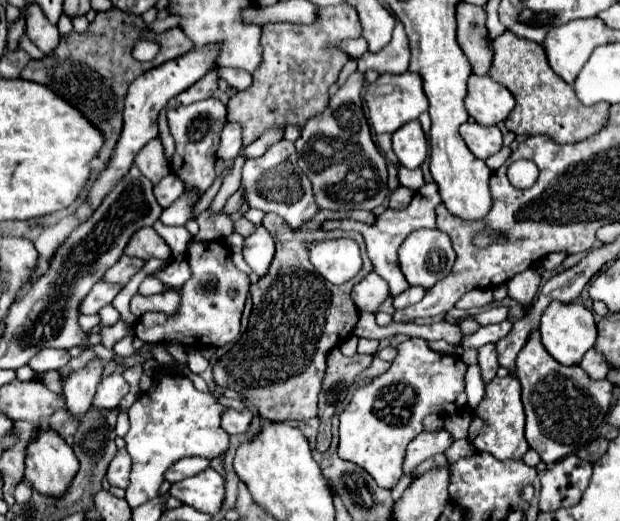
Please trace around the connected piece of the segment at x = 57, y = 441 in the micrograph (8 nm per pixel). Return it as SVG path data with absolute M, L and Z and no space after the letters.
M42 428L36 434L36 440L28 446L28 456L26 456L26 480L32 484L32 488L44 496L52 496L52 498L60 498L64 496L64 492L68 490L70 482L74 480L76 472L78 472L78 458L74 456L72 448L56 434L52 434L52 430Z

